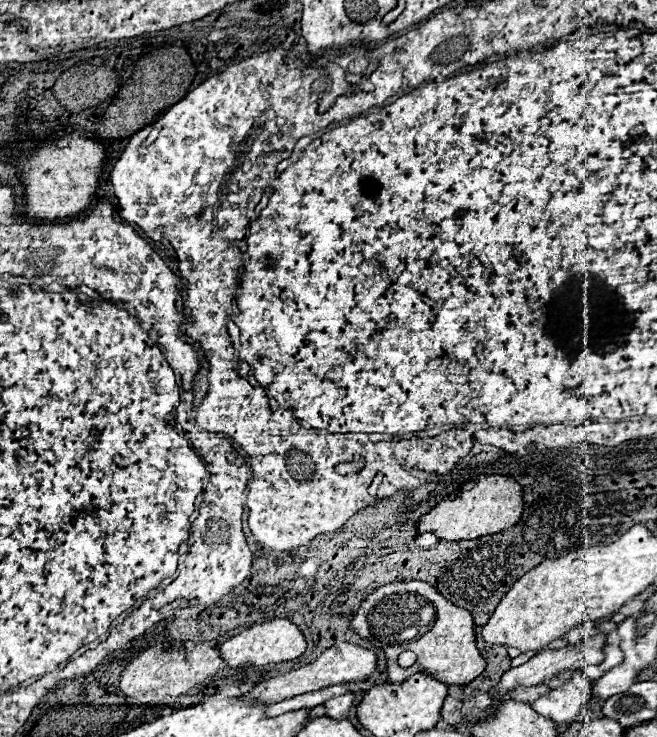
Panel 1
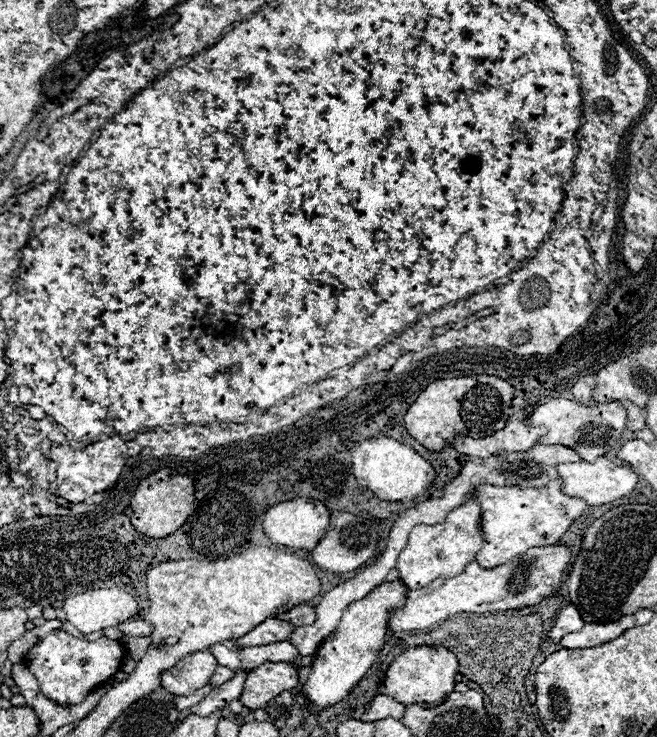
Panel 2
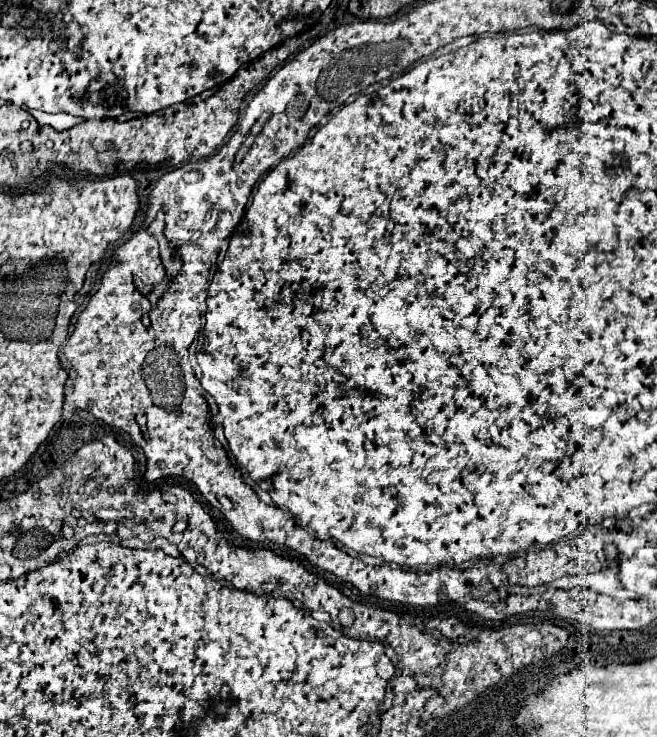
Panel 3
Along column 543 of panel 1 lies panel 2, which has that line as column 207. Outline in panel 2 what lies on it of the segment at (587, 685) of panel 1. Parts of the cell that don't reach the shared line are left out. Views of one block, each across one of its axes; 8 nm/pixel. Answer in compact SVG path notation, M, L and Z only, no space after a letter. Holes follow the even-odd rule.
M234 670L234 678L218 688L214 688L208 698L204 702L200 702L198 706L192 706L190 710L184 710L180 712L182 718L186 718L188 714L198 714L198 716L210 716L214 710L218 708L226 708L232 700L236 700L242 690L244 690L244 678L246 678L246 672L242 670Z

